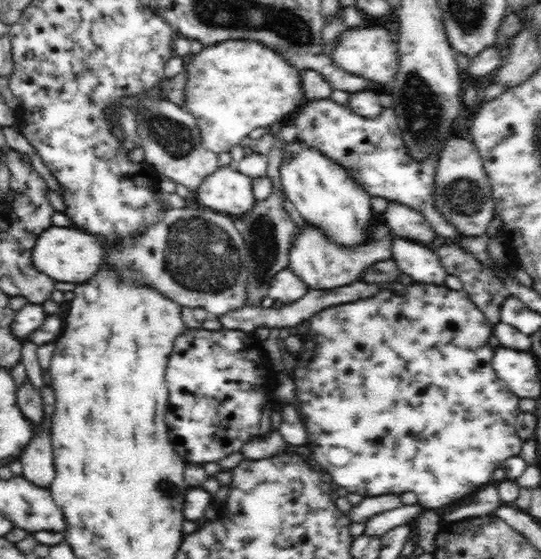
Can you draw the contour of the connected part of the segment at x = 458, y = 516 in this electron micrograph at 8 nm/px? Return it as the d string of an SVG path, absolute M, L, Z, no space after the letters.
M497 482L487 483L483 488L475 492L475 496L469 504L459 504L458 508L444 515L443 521L450 523L478 516L490 515L505 503L499 497Z

